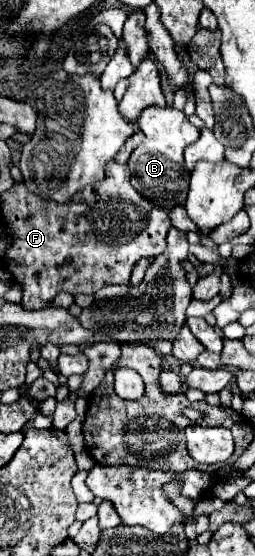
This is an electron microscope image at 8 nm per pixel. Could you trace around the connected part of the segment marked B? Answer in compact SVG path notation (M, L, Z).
M150 105L138 117L138 127L144 133L144 141L132 151L128 167L132 171L132 187L142 193L150 203L164 209L172 209L186 201L188 193L188 171L184 167L184 149L200 137L198 127L194 127L188 117L174 107Z

